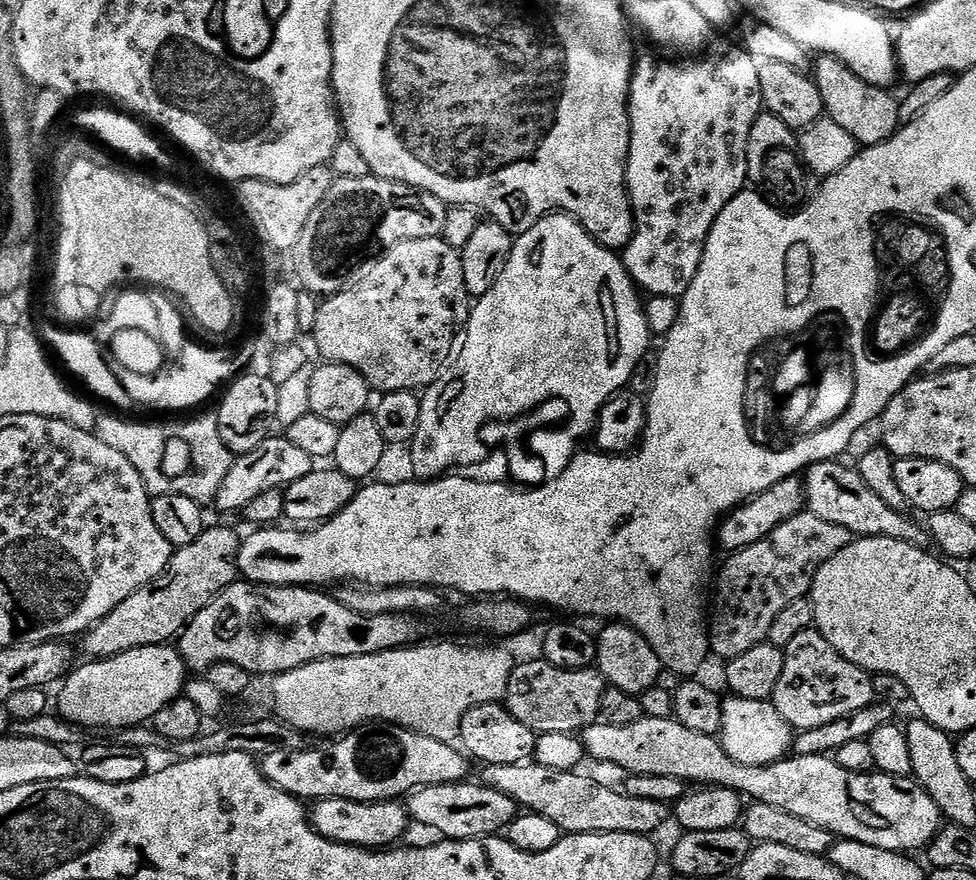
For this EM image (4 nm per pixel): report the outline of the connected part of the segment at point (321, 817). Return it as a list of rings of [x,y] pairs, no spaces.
[[[342,798],[317,800],[311,805],[310,819],[312,828],[322,834],[322,838],[332,840],[335,844],[349,844],[369,850],[391,849],[397,842],[403,841],[400,839],[410,825],[407,807],[390,800],[383,800],[380,804],[363,804]]]

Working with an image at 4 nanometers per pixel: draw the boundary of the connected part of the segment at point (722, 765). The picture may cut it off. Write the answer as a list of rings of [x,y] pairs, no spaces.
[[[643,715],[638,722],[630,726],[610,726],[597,722],[585,728],[582,733],[585,753],[604,764],[613,764],[621,768],[624,774],[658,774],[666,778],[678,778],[692,786],[711,786],[713,788],[729,788],[740,793],[749,801],[774,806],[778,810],[786,810],[786,814],[794,814],[794,818],[802,818],[814,826],[822,826],[822,830],[831,832],[833,837],[842,840],[866,842],[866,846],[878,846],[882,850],[907,852],[927,849],[935,836],[940,833],[942,817],[938,806],[934,806],[934,798],[926,794],[926,790],[915,779],[907,776],[891,776],[885,772],[847,772],[838,766],[831,755],[797,756],[789,755],[783,760],[766,766],[742,766],[742,762],[734,762],[730,754],[726,754],[719,739],[706,734],[694,734],[694,730],[686,730],[674,718],[650,718]]]

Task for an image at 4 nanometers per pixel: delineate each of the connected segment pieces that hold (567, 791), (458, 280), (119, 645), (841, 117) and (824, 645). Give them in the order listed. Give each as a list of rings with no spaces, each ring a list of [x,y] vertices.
[[[525,762],[522,764],[511,764],[510,766],[488,766],[483,769],[484,777],[482,777],[483,783],[488,787],[493,788],[494,790],[501,792],[502,794],[508,796],[517,804],[521,809],[537,812],[542,814],[546,818],[550,818],[550,822],[554,822],[554,826],[558,826],[561,830],[561,833],[571,834],[577,836],[578,834],[638,834],[639,836],[651,837],[652,832],[656,832],[660,827],[663,826],[667,820],[670,820],[670,808],[669,805],[663,804],[662,802],[650,802],[650,798],[634,798],[629,796],[627,792],[623,790],[617,790],[615,792],[612,788],[607,788],[604,784],[599,784],[596,780],[591,780],[588,776],[580,776],[579,771],[575,772],[563,772],[562,770],[549,770],[547,766],[542,766],[535,762]]]
[[[443,236],[414,238],[385,248],[356,281],[353,279],[340,291],[319,301],[318,318],[310,336],[316,339],[316,348],[324,355],[321,357],[327,363],[345,364],[358,370],[369,389],[377,388],[380,394],[428,389],[452,363],[468,326],[470,297],[460,253],[461,249],[447,244]]]
[[[205,527],[204,532],[190,546],[182,546],[173,551],[170,562],[158,578],[146,586],[134,590],[126,602],[114,606],[106,618],[102,618],[87,632],[83,633],[85,657],[92,660],[108,660],[135,648],[156,648],[167,640],[175,641],[188,623],[220,592],[225,592],[231,584],[237,583],[238,554],[242,540],[232,528]]]
[[[821,55],[814,64],[814,79],[818,90],[822,90],[822,100],[827,119],[838,122],[842,130],[848,131],[860,146],[883,146],[900,131],[900,100],[892,97],[887,88],[868,84],[854,70],[850,70],[841,60],[833,56]]]
[[[815,627],[807,628],[790,646],[784,649],[782,675],[778,678],[778,686],[774,686],[771,702],[782,714],[782,718],[796,732],[805,732],[826,726],[828,722],[838,722],[840,718],[858,714],[858,710],[866,710],[876,700],[872,676],[859,668],[854,662],[847,660],[830,642],[826,642],[824,635]]]

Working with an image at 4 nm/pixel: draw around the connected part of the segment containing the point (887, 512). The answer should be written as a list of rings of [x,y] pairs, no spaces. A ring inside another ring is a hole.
[[[839,459],[823,460],[812,464],[803,473],[804,490],[806,493],[807,511],[818,514],[826,522],[834,522],[834,526],[846,526],[853,537],[863,538],[894,538],[907,544],[913,544],[916,548],[927,549],[930,537],[923,527],[920,528],[903,512],[894,510],[862,482],[862,474],[855,467],[848,464],[840,464]]]

